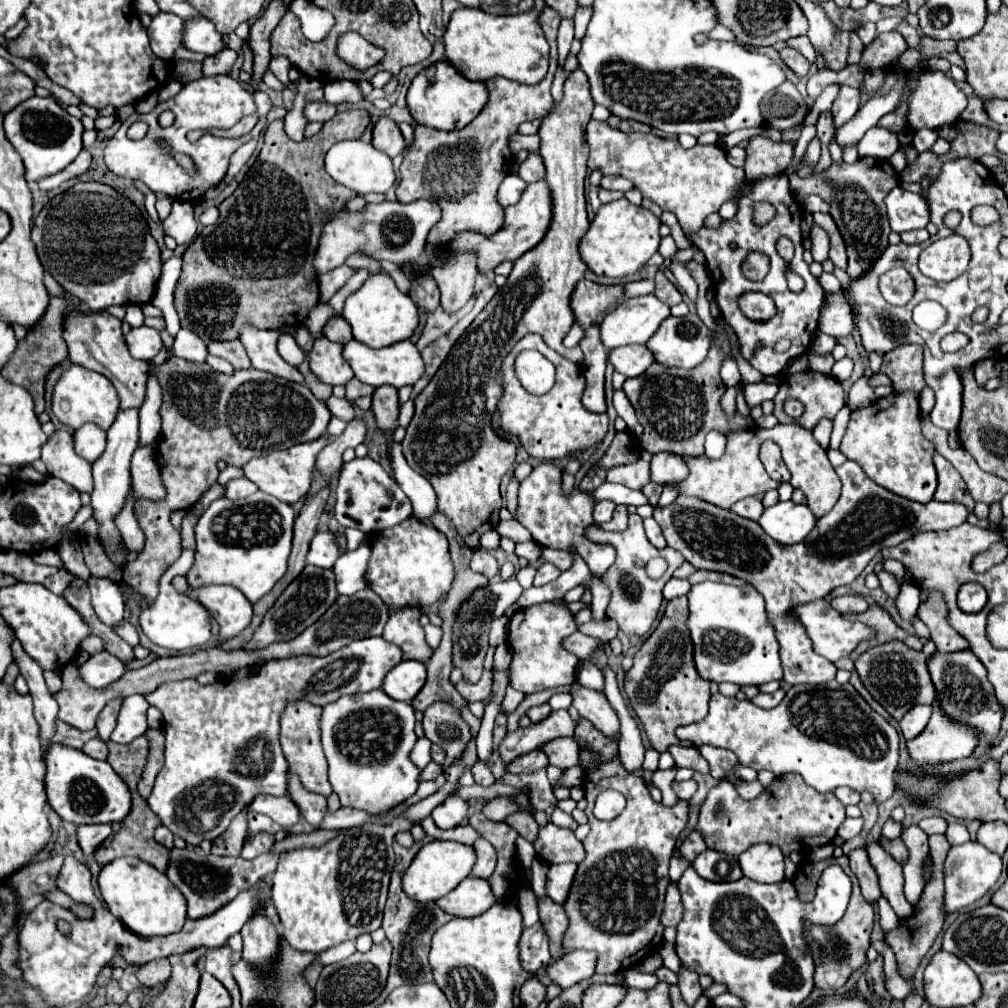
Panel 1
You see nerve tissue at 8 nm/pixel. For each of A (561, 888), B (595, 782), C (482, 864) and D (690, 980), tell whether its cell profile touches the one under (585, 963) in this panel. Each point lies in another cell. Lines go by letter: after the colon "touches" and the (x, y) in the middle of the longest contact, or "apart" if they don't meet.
A: apart
B: touches (588, 950)
C: apart
D: apart

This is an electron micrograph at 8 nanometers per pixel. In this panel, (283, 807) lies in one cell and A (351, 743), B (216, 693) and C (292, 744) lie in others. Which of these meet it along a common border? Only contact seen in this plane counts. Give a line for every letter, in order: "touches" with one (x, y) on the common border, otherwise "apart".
A: apart
B: touches (266, 794)
C: apart

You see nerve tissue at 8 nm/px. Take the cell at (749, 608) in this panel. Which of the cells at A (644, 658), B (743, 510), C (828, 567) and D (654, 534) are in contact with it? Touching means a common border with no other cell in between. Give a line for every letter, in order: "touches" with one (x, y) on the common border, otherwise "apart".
A: touches (692, 643)
B: apart
C: touches (771, 624)
D: apart

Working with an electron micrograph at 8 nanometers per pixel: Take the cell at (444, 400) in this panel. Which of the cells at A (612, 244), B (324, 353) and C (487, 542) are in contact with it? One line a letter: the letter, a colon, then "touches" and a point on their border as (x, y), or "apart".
A: touches (578, 247)
B: apart
C: touches (482, 533)

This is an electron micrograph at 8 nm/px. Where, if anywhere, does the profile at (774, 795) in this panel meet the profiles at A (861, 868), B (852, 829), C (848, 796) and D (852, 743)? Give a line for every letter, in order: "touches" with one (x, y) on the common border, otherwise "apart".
A: apart
B: touches (840, 825)
C: touches (838, 800)
D: touches (805, 782)

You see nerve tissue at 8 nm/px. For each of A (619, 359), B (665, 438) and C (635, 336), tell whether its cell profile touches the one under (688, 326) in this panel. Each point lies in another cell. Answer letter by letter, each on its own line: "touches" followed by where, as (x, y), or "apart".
A: touches (650, 352)
B: touches (688, 368)
C: touches (657, 329)

